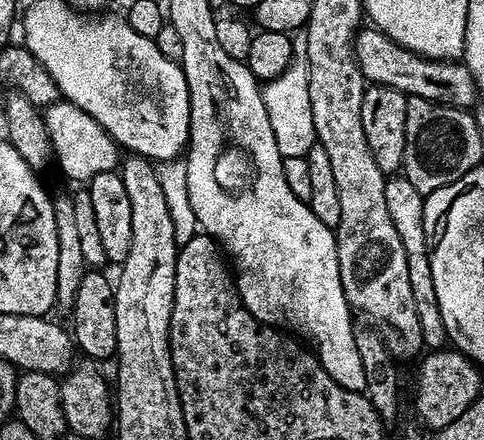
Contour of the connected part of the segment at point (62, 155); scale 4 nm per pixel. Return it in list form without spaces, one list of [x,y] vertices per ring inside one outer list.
[[[58,100],[44,107],[41,115],[51,137],[54,159],[56,162],[58,160],[62,172],[67,177],[73,180],[87,180],[93,175],[96,177],[110,173],[118,167],[119,148],[116,141],[85,111],[79,110],[69,101]]]

